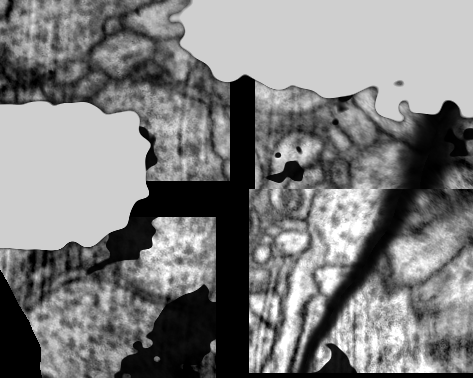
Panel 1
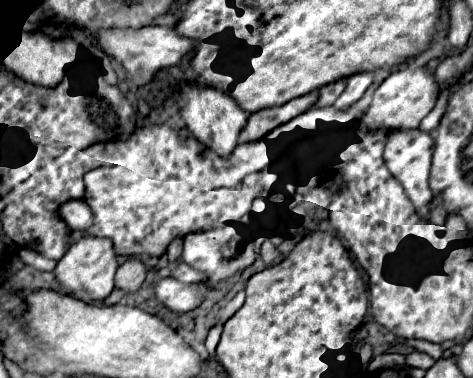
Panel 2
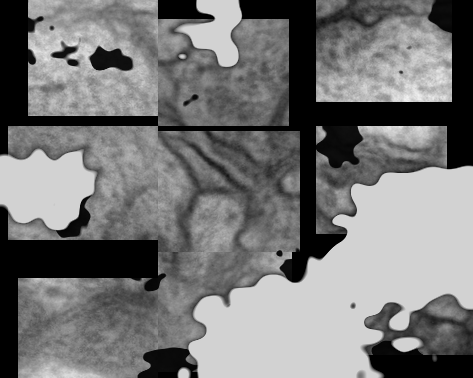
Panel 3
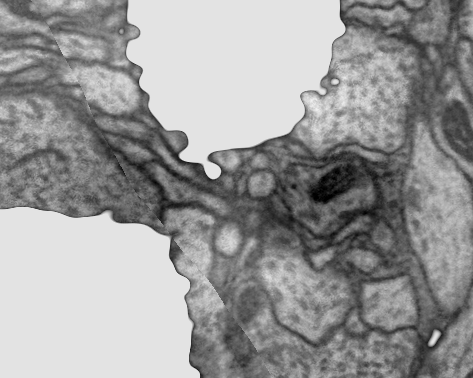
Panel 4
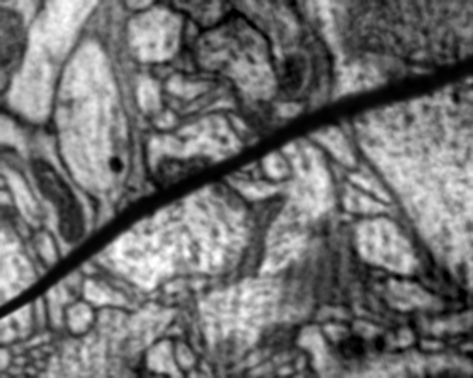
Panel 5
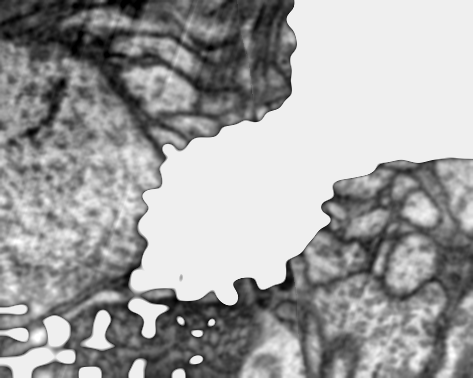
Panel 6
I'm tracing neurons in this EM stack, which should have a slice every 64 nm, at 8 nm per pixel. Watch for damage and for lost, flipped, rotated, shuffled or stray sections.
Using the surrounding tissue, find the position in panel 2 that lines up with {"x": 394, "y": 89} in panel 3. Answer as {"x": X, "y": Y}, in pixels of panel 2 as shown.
{"x": 281, "y": 333}

